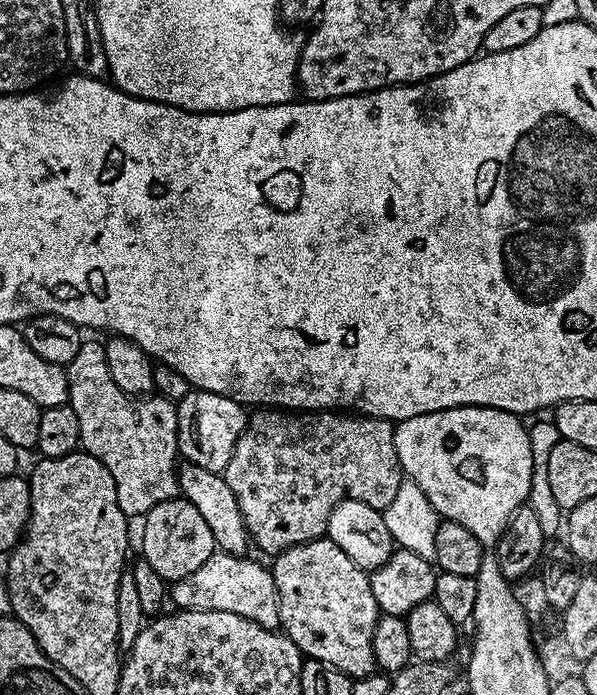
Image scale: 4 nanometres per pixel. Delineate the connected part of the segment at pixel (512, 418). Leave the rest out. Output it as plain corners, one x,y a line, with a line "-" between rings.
467,404
465,408
447,408
437,412
418,414
414,418
406,418
395,425
394,450
398,454
400,471
404,473
407,479
412,480
418,486
422,486
422,494
426,494
426,498
430,498
430,506
434,506
437,517
461,524
466,530
470,530
470,533
474,534
483,546
495,545
500,535
506,530
508,523
512,521
513,514
529,503
528,495
532,492
532,440
528,437
528,432
520,420
523,419
515,412

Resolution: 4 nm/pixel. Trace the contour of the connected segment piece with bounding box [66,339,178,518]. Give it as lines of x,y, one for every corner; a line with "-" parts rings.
85,339
78,354
66,365
68,403
78,414
78,430
83,451
88,452
114,478
118,506
125,516
143,518
148,511
177,495
178,418
176,404
164,396
149,394
133,398
122,394
110,378
104,344

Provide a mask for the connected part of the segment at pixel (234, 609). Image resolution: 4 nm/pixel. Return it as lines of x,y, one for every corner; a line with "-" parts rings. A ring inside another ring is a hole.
215,551
194,574
175,581
170,588
170,600
177,609
195,610
226,610
230,614
238,614
242,618
250,618
258,626
273,630
281,627
280,599
276,583
271,571
264,568
256,560
248,560
247,555
231,556
228,552

